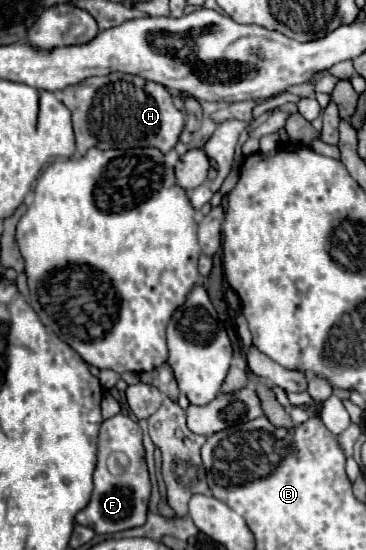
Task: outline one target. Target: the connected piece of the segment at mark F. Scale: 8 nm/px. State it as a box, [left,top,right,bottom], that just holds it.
[75,414,151,534]

